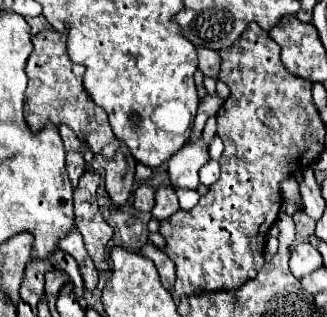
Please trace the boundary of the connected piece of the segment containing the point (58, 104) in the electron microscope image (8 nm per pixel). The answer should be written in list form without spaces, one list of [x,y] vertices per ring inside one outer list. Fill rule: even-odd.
[[[68,27],[59,33],[52,29],[44,29],[36,35],[32,35],[32,53],[26,61],[26,75],[28,75],[28,87],[26,87],[26,99],[24,99],[24,119],[32,131],[40,131],[46,121],[54,125],[68,125],[90,149],[92,153],[104,163],[106,169],[106,191],[110,199],[118,205],[126,203],[132,185],[134,185],[134,167],[136,161],[132,159],[128,147],[114,137],[106,113],[84,93],[82,75],[84,67],[74,65],[68,59],[66,42]]]

